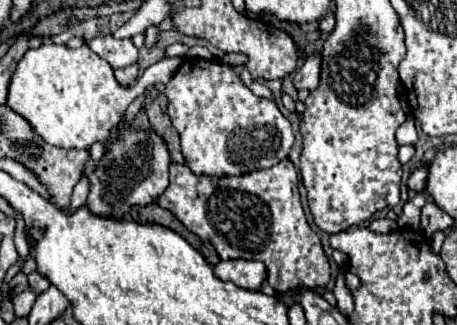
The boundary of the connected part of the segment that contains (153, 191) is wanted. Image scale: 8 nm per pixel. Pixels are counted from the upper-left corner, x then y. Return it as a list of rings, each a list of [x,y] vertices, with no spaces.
[[[125,126],[119,138],[113,142],[111,152],[95,162],[87,162],[85,174],[91,180],[91,192],[87,206],[93,214],[125,218],[129,208],[135,204],[151,204],[159,194],[165,192],[169,184],[169,148],[161,134],[157,132],[135,132]]]

